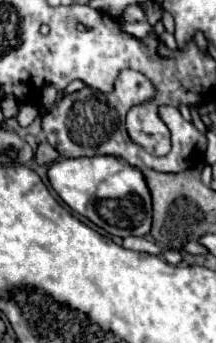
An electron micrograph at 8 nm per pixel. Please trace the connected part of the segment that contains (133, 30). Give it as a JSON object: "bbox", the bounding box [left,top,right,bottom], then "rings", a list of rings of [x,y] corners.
{"bbox":[119,20,151,38],"rings":[[[119,20],[119,28],[123,28],[123,32],[135,36],[135,38],[143,38],[151,32],[151,26],[147,22],[125,22],[125,20]]]}

